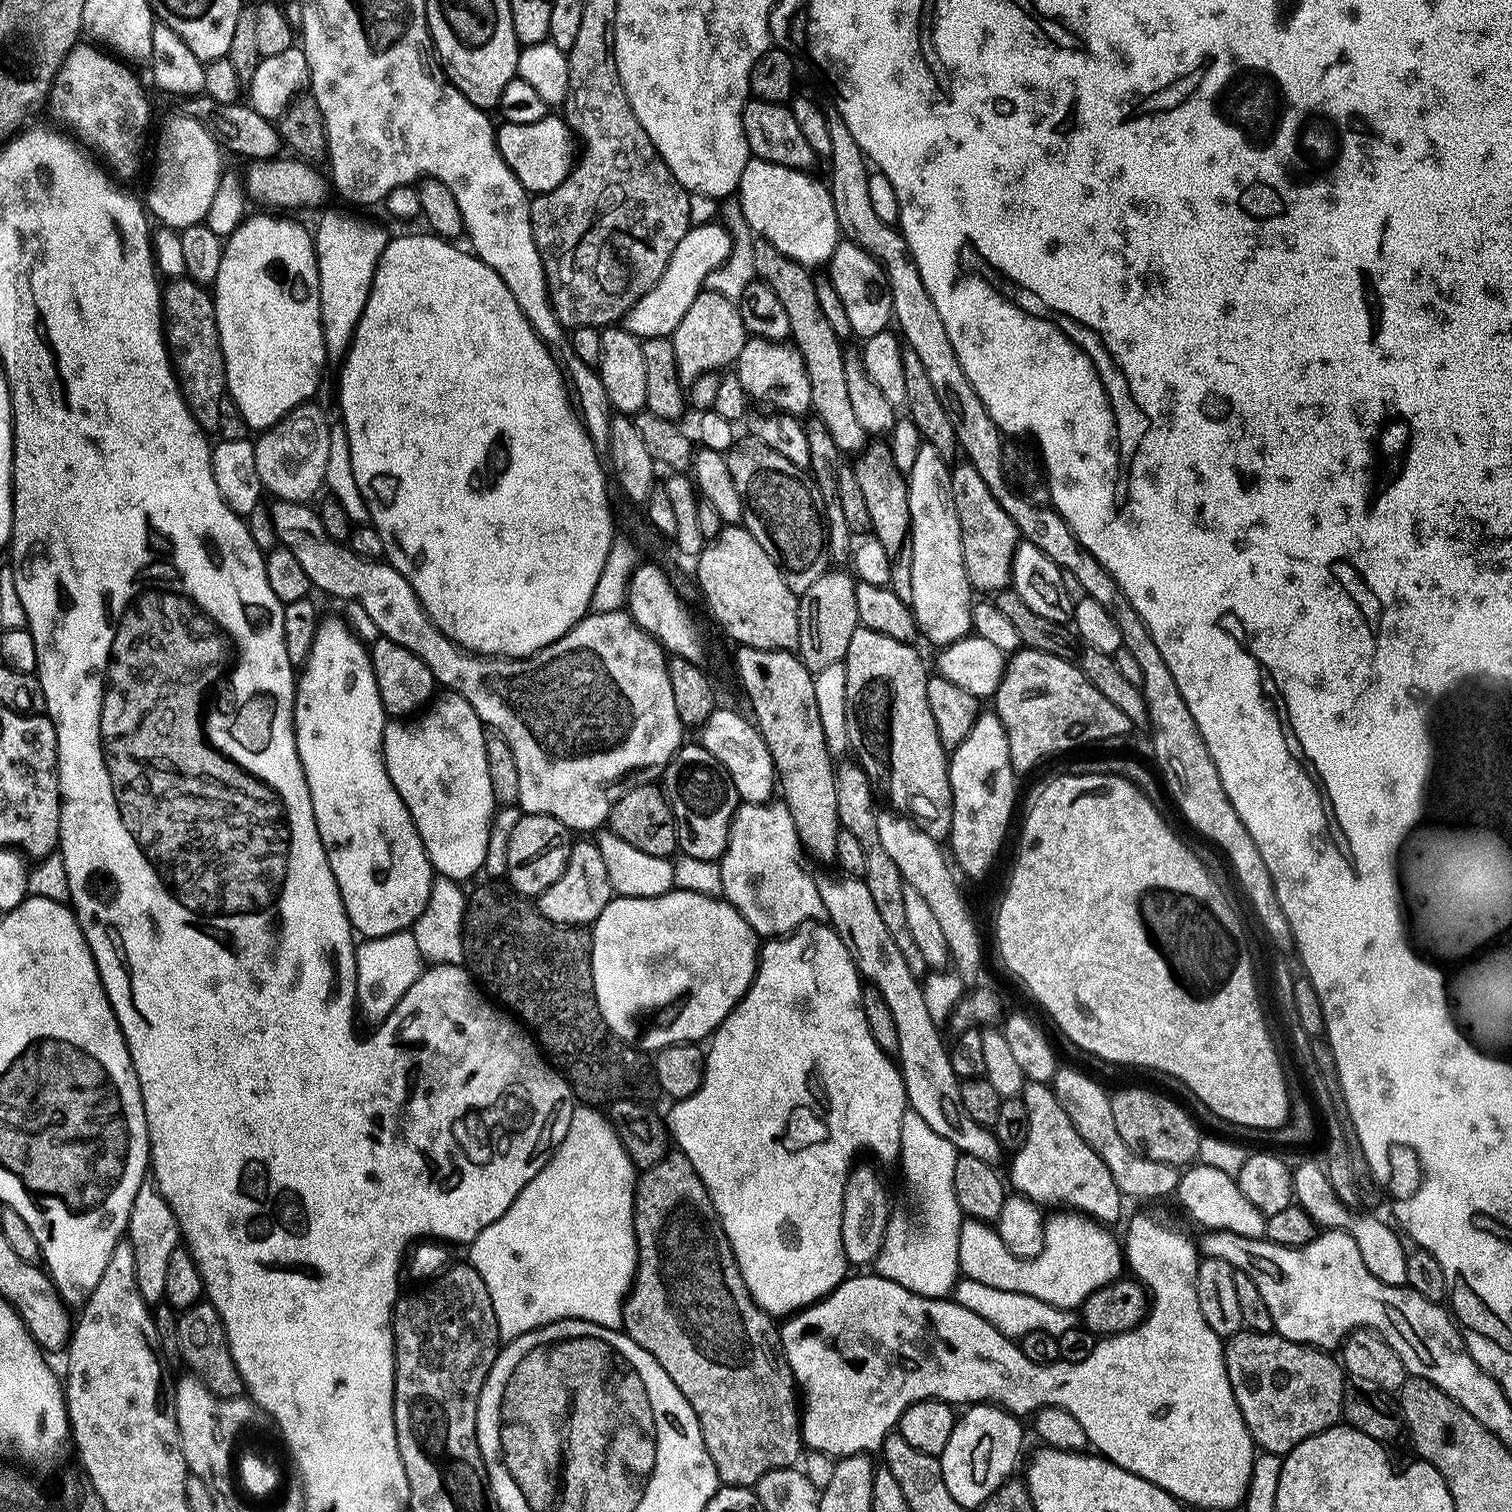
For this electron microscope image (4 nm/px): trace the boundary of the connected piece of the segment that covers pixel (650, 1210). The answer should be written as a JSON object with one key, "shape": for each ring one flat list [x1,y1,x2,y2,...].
{"shape":[[679,1150,669,1151,668,1157,658,1166,647,1169,639,1177,636,1186,636,1241,640,1257,636,1267,636,1283,632,1285,632,1291,624,1302,624,1326,623,1331,629,1336,635,1344,642,1346,666,1374,670,1374,670,1382,682,1390,682,1398,690,1402,698,1422,702,1426,702,1438,706,1442,706,1450,710,1458,714,1458,714,1466,718,1470,718,1478,721,1485,730,1488,751,1488,755,1489,759,1480,770,1474,771,1471,786,1470,787,1468,796,1468,806,1452,804,1443,804,1433,802,1431,802,1408,798,1403,796,1405,796,1396,798,1400,798,1385,790,1362,784,1353,784,1337,777,1321,771,1316,767,1316,759,1306,754,1302,746,1282,742,1278,742,1270,734,1258,734,1250,726,1238,726,1230,720,1225,720,1215,714,1210,714,1202,690,1158,686,1158,684,1153]]}

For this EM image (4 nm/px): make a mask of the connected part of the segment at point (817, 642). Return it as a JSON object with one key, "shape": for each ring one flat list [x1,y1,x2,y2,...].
{"shape":[[829,570,810,590,800,596,800,647,798,655,813,674,829,666,843,664,848,658,850,641,861,627,858,618,857,581,844,570]]}

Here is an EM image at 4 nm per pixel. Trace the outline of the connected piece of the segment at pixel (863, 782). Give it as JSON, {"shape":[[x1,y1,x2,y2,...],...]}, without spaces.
{"shape":[[859,763,840,764,836,769,836,785,838,786,838,814,843,831,854,834,858,842,862,842,862,850,866,850,866,874,864,883,870,886,870,894,878,905,878,914,882,914,882,922,886,922,886,930,890,930,890,938,902,950,902,958,906,958,906,966,910,966,917,978,927,977,930,969,926,958,922,958,922,950,918,950,914,938,910,934,910,926,906,919,906,887,904,878,894,864,893,859,886,854,878,834,878,807,872,797,873,777,860,767]]}

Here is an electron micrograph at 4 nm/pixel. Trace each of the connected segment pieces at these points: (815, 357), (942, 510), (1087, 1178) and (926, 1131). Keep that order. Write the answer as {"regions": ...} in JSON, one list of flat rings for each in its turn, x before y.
{"regions":[[[757,239,754,248,754,266,758,280,774,290,778,299,790,318,791,339,806,362,806,370,810,374,810,390,812,391,812,409,815,419,821,420,841,453,859,454,868,444,868,436,858,426,858,417,854,414,854,405,850,403,850,390,846,390,846,354,842,352,842,341,834,334,829,319,822,314,821,303,818,302,816,281,813,273,802,264,796,264,790,258,778,254,770,242]],[[924,444,920,449,914,470,907,477,908,501,912,515,912,534,910,537,910,556,912,552,912,596,910,607,916,616,917,629,932,644,947,646,966,639,973,631,972,610,974,589,968,580,964,555,962,554,962,526,958,510,954,506,952,493,952,473,949,461,934,446]],[[1028,1082,1024,1085,1024,1091,1022,1093,1022,1099,1026,1110,1030,1114,1030,1138,1026,1138,1026,1146,1021,1152,1015,1153,1014,1159,1016,1160,1012,1164,1012,1180,1010,1176,1010,1184,1012,1184,1019,1195,1025,1196,1027,1200,1032,1200,1036,1205,1046,1206,1046,1204,1065,1204,1065,1209,1071,1210,1076,1214,1083,1214,1105,1226,1113,1226,1120,1220,1120,1215,1124,1212,1124,1204,1126,1204,1126,1198,1118,1190,1118,1186,1114,1182,1114,1174,1110,1174,1110,1166,1106,1166,1106,1162,1102,1162,1102,1158,1098,1158,1098,1154,1094,1150,1094,1146,1090,1146,1090,1142,1086,1142,1086,1138,1082,1138,1082,1134,1078,1134,1078,1130,1074,1126,1074,1122,1070,1122,1070,1114,1066,1114,1066,1110,1062,1106,1060,1099,1056,1097,1055,1091,1049,1085,1046,1084,1033,1084]],[[909,1111,905,1115,902,1122,902,1142,900,1143,898,1164,899,1167,904,1167,904,1176,908,1179,909,1186,916,1191,917,1198,920,1199,920,1212,924,1215,924,1232,916,1232,916,1228,912,1224,899,1224,899,1222,889,1224,888,1236,884,1239,884,1245,874,1268,882,1278,886,1278,890,1282,898,1282,898,1286,931,1300,943,1300,951,1297,962,1276,960,1246,966,1217,958,1206,958,1194,954,1194,954,1170,957,1155,956,1147,950,1142,946,1142,946,1138,942,1138,942,1134,934,1134,934,1130,930,1130,930,1125,923,1118,918,1118,916,1112]]]}

